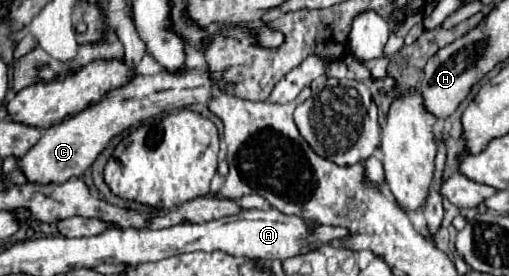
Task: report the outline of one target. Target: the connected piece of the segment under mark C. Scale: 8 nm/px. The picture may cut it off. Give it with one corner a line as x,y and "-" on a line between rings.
187,69
185,73
169,73
161,71
159,75
137,75
131,83
125,87
113,89
107,97
103,97
97,105
87,107
85,111
77,113
75,117
69,117
61,121
59,125
53,125
45,131
45,135
37,141
35,147
31,147
23,157
19,157
17,167
27,177
29,183
65,183
71,177
83,175
87,167
97,159
97,155
109,145
109,141
151,119
161,113
169,113
171,109
181,109
193,103
207,103
213,97
213,91
217,85
207,77
207,69
201,73
195,69

